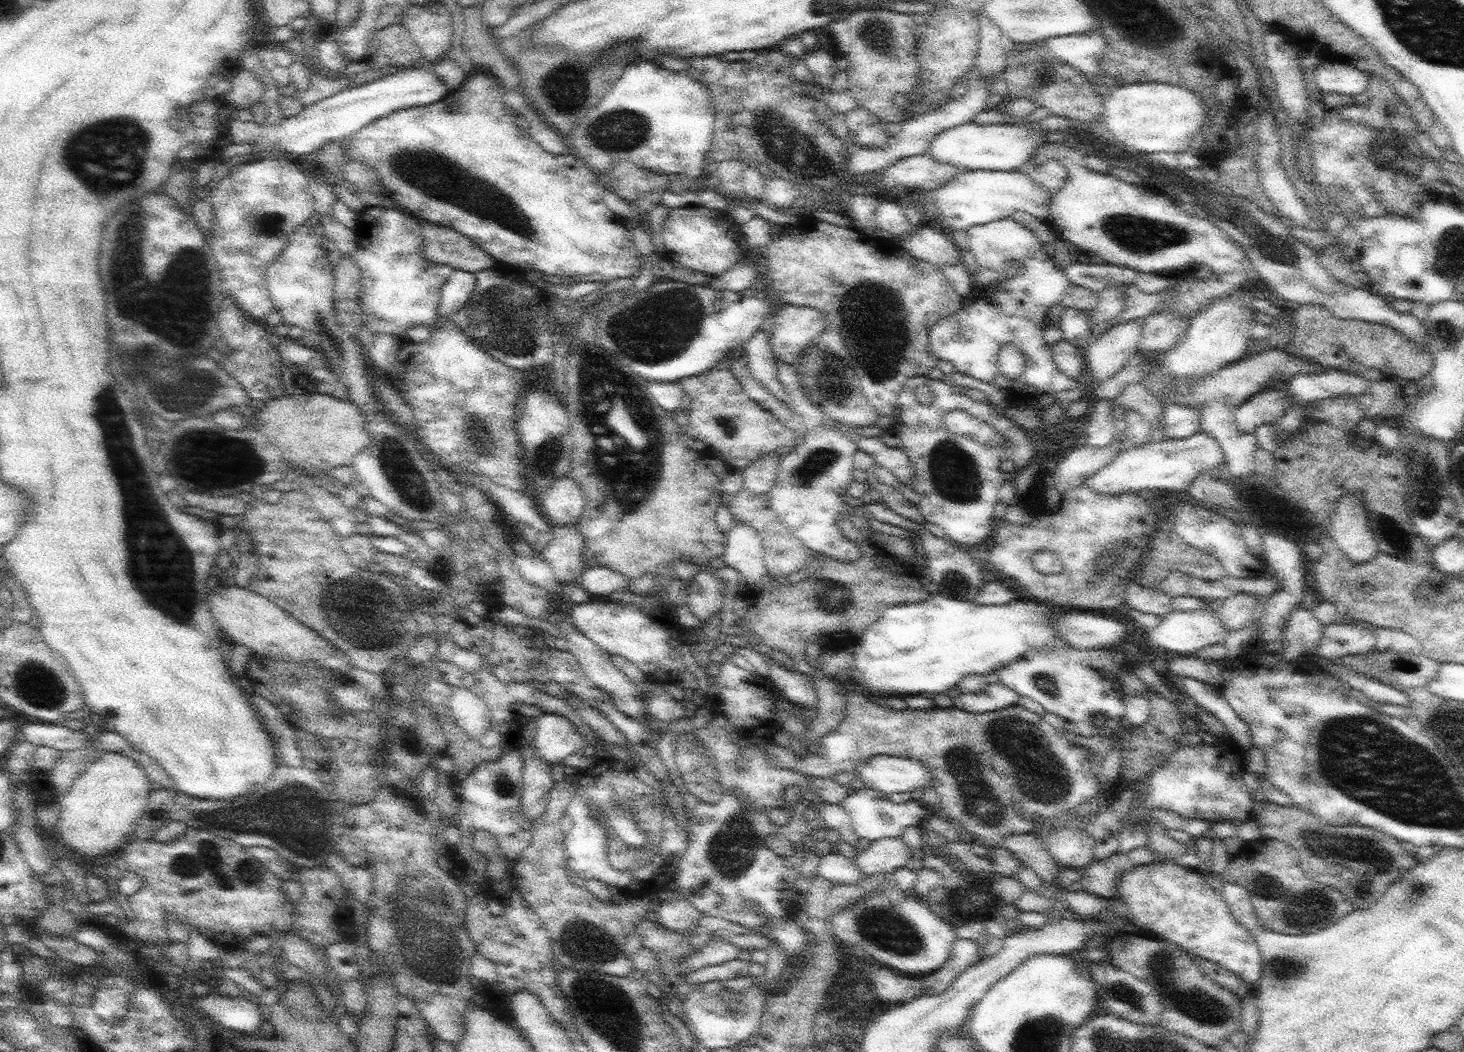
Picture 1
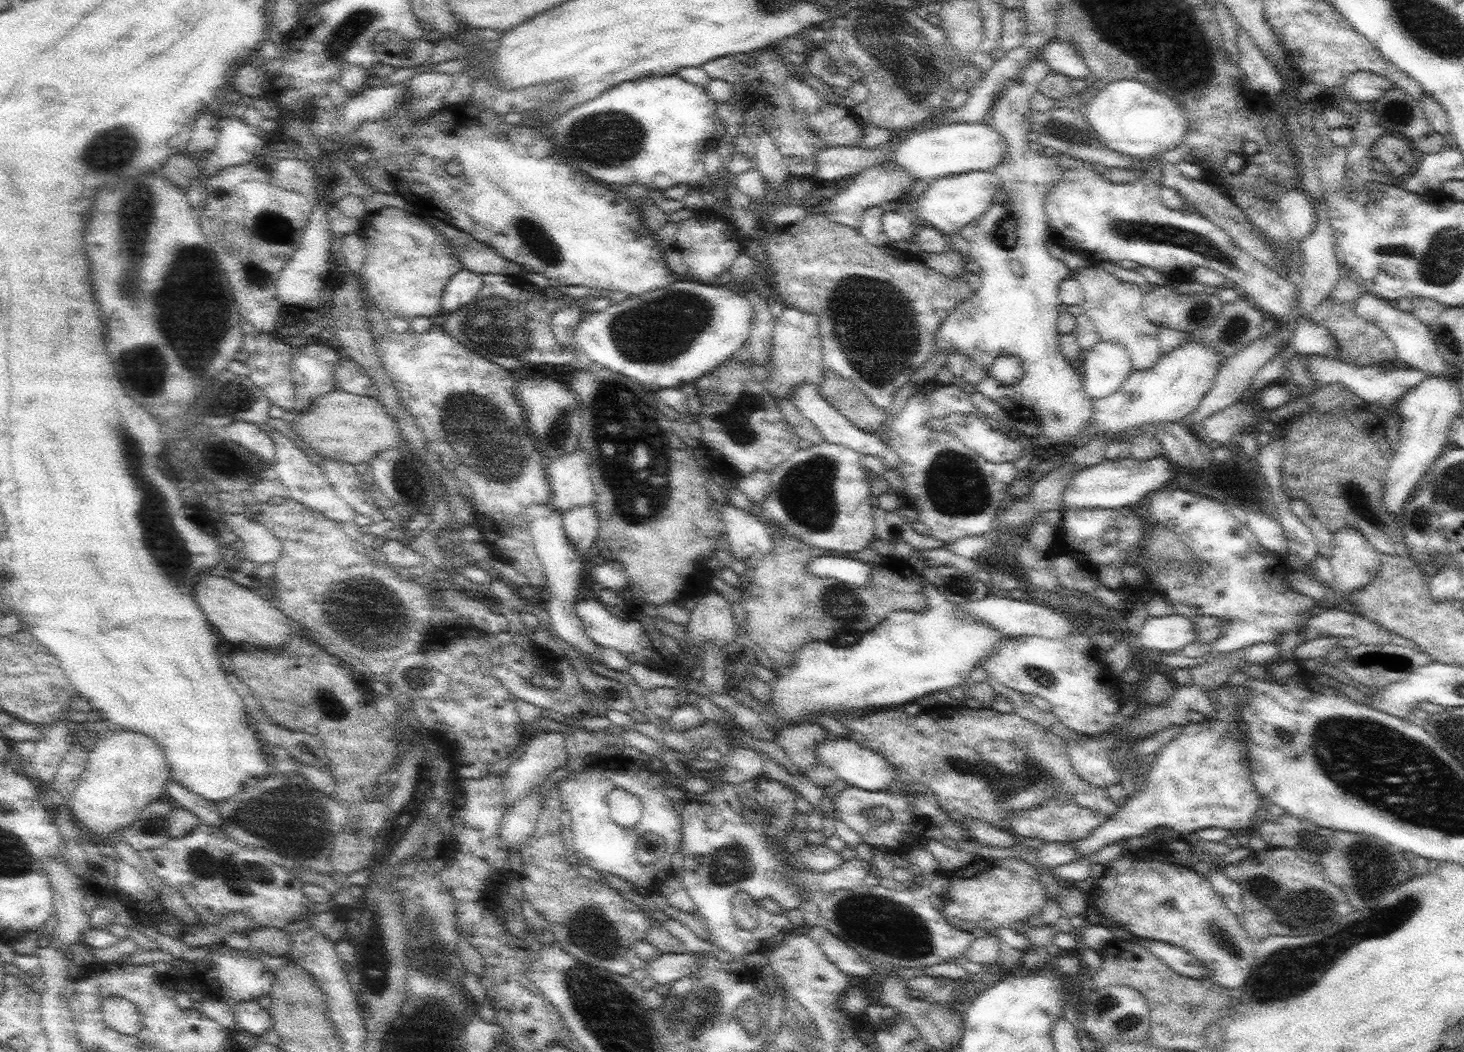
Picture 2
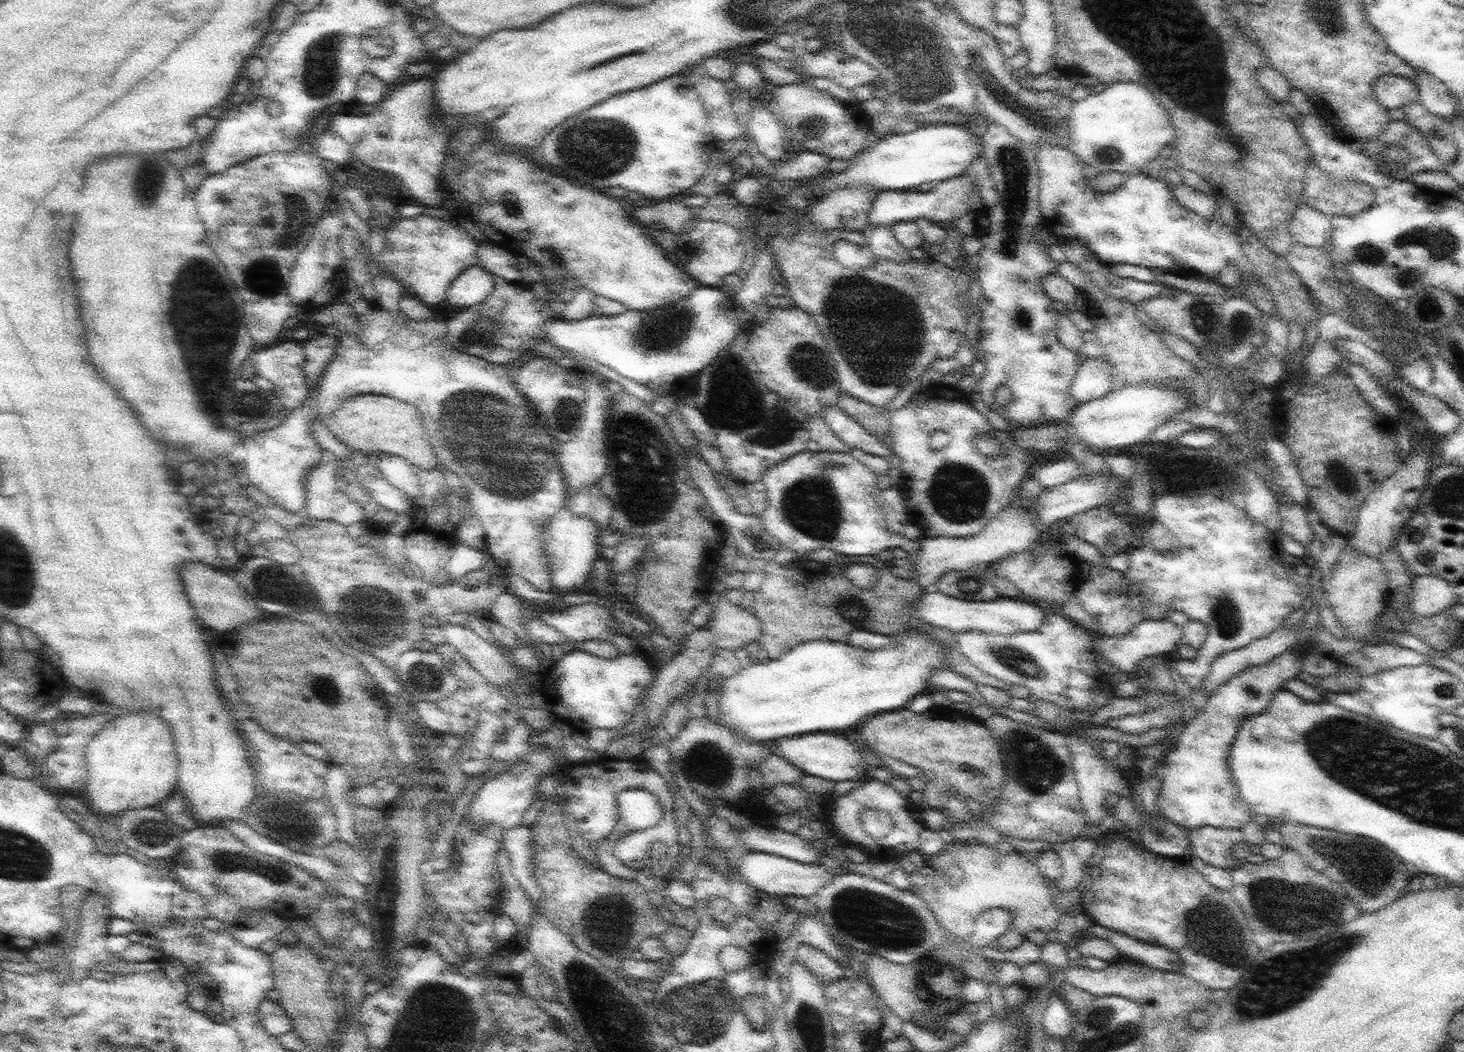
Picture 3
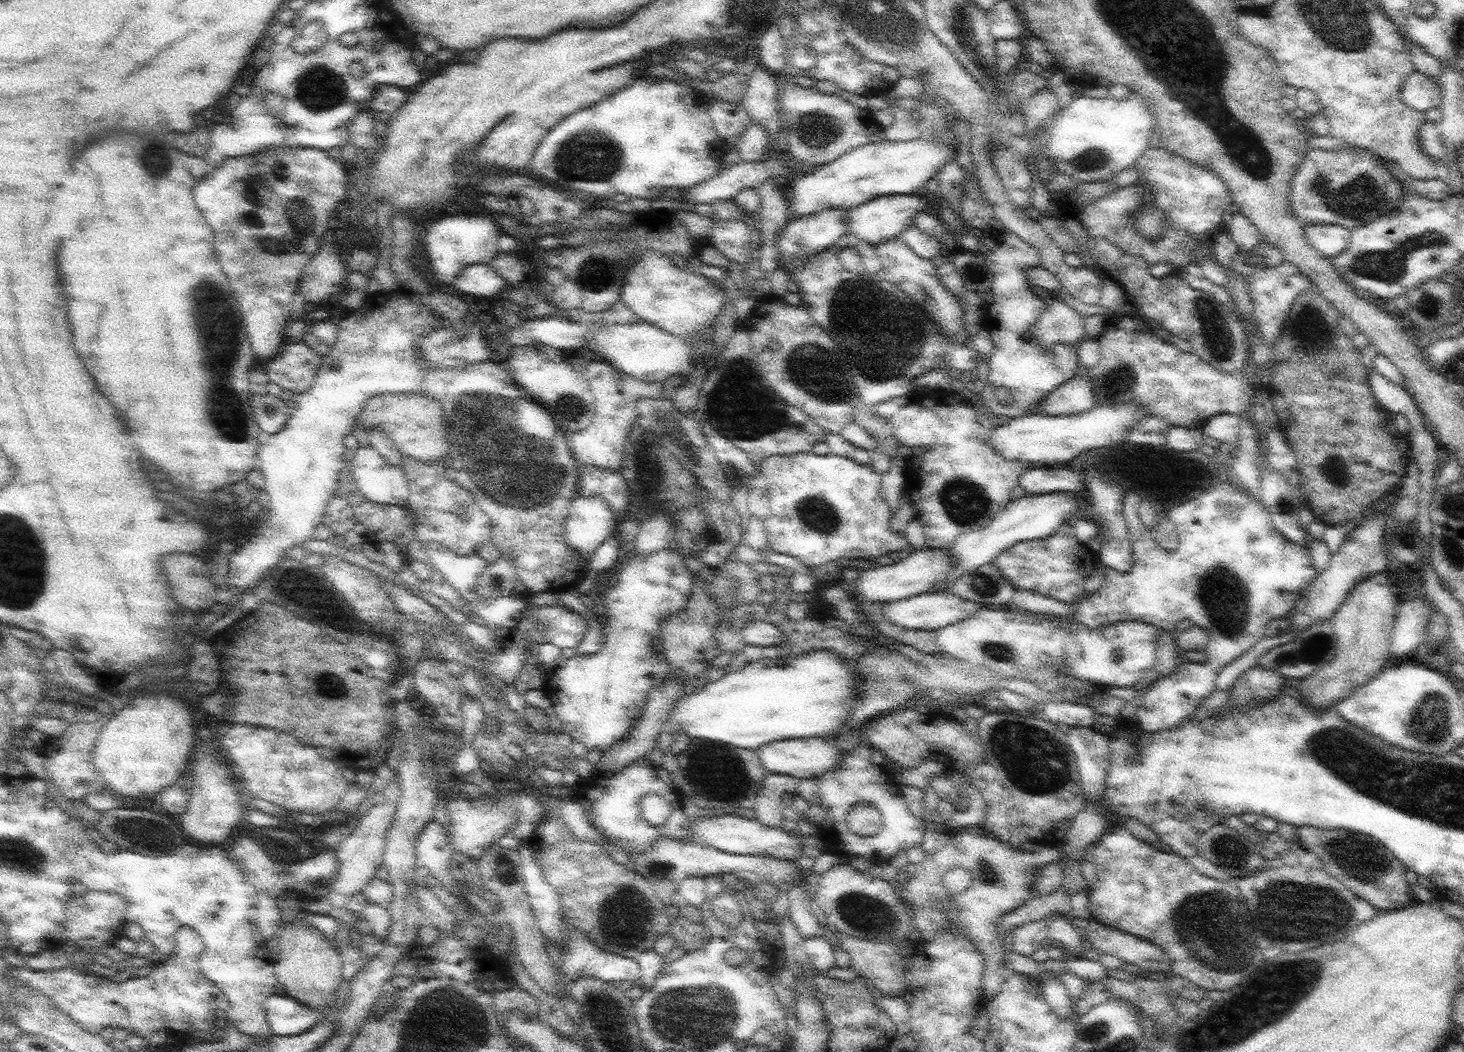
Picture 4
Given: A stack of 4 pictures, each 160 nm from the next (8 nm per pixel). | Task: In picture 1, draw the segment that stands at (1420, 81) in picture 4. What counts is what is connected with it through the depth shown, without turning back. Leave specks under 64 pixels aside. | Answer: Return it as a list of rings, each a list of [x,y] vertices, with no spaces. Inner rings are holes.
[[[1324,58],[1313,73],[1319,90],[1324,92],[1349,94],[1353,97],[1366,92],[1369,87],[1369,73],[1350,63]]]

